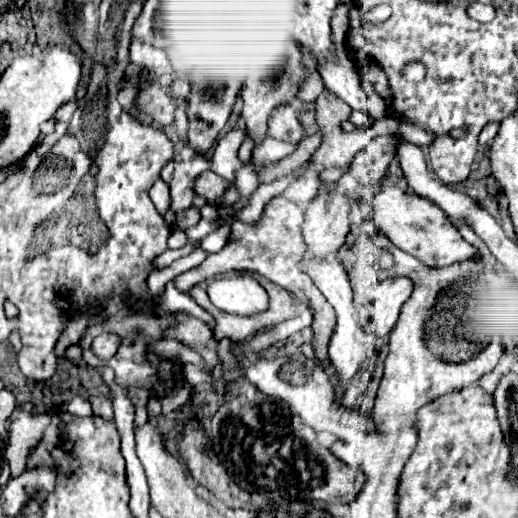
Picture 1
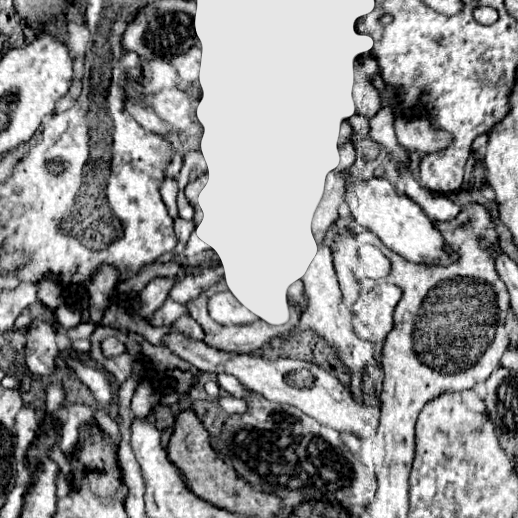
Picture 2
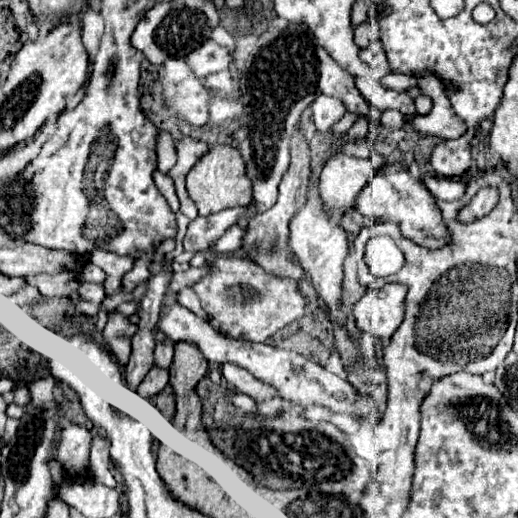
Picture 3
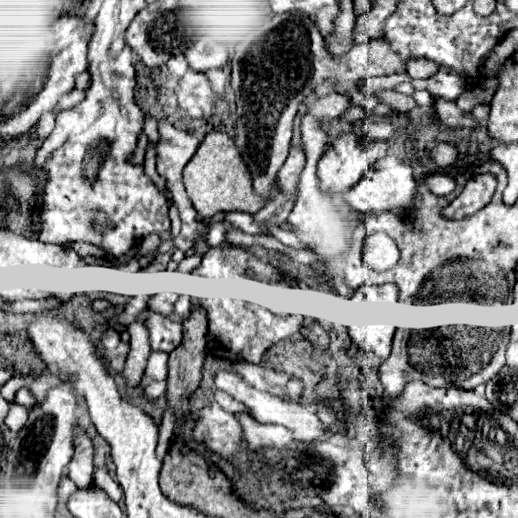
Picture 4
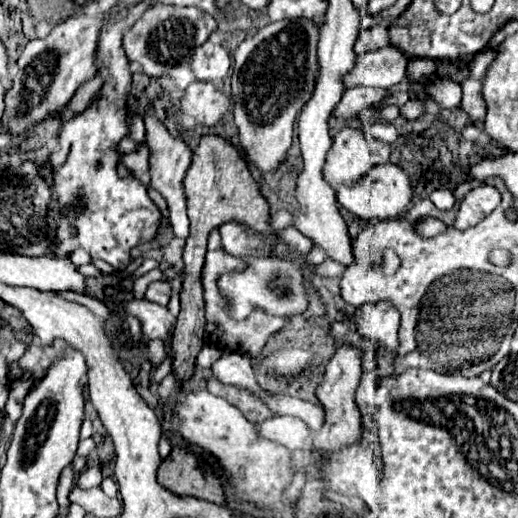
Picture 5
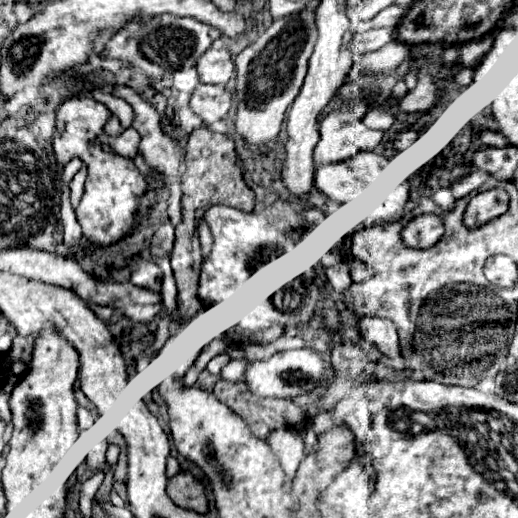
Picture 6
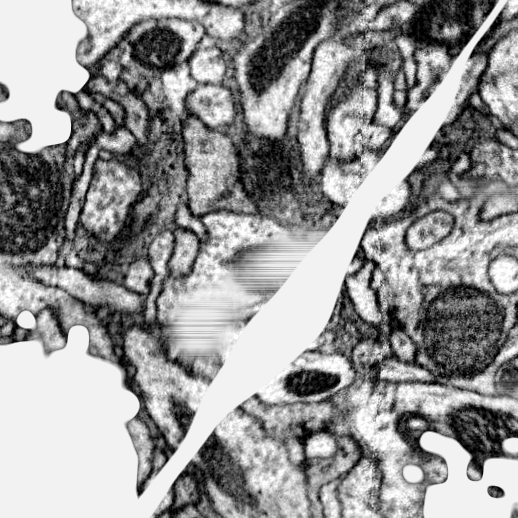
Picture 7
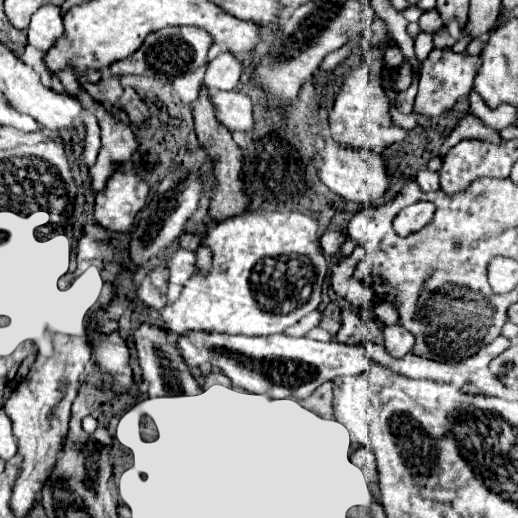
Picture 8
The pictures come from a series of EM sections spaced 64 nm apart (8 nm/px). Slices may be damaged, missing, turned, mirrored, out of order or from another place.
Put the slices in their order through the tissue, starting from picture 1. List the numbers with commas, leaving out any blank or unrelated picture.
1, 2, 3, 4, 5, 6, 7, 8

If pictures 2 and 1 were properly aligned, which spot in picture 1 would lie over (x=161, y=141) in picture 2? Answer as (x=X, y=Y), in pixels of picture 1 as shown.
(x=153, y=139)

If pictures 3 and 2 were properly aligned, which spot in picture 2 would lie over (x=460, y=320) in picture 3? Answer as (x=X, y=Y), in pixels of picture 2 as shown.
(x=452, y=326)

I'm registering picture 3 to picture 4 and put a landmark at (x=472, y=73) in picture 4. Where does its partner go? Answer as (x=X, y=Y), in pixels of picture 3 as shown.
(x=474, y=77)

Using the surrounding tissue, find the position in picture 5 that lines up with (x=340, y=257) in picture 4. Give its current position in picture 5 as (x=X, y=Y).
(x=342, y=269)

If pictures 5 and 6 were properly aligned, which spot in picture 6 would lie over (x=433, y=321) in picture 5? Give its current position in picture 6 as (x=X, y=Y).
(x=430, y=335)

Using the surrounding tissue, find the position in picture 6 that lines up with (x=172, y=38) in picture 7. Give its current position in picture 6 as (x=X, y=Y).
(x=185, y=39)

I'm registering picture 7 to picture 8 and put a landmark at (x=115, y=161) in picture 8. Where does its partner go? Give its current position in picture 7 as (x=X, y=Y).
(x=106, y=154)

